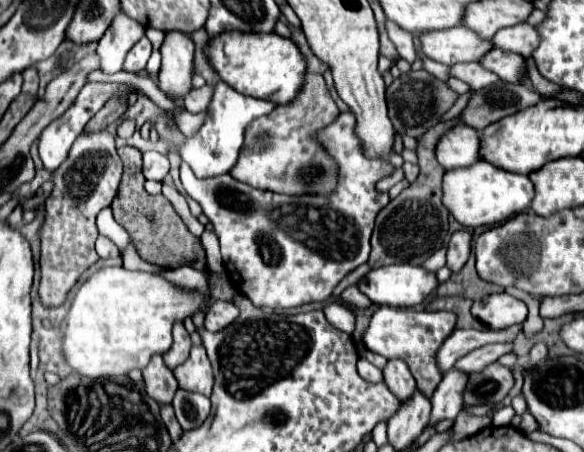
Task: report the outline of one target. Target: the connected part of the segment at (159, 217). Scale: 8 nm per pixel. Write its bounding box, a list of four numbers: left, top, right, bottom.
[111,146,235,300]

